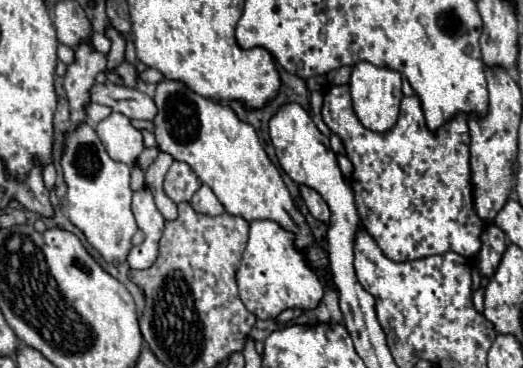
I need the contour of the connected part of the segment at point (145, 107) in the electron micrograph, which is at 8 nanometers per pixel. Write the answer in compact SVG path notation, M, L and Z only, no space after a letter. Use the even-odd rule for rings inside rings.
M112 82L94 84L90 88L90 100L104 104L112 108L114 112L120 112L132 120L134 118L152 120L152 116L156 114L156 106L150 96L146 96L144 92L136 88L128 88L128 86L120 86Z

